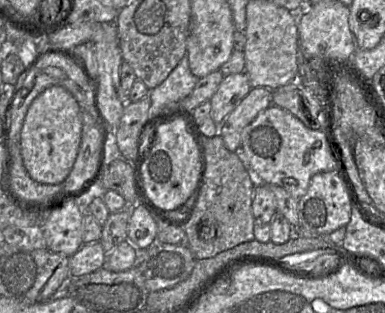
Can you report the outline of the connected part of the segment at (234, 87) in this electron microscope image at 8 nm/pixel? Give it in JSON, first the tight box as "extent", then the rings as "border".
{"extent":[210,72,251,125],"border":[[[245,72],[224,76],[216,93],[210,100],[212,118],[222,125],[227,116],[251,91],[251,84]]]}

